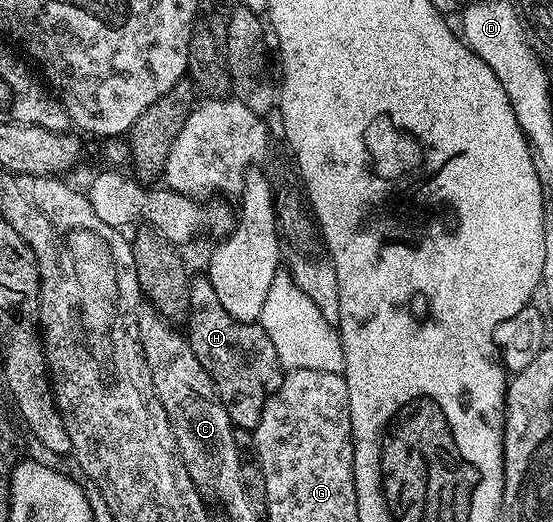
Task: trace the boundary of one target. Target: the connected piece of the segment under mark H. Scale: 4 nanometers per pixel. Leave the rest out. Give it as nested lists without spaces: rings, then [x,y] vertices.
[[[206,277],[192,278],[189,289],[189,313],[185,320],[187,342],[191,344],[197,361],[209,373],[219,391],[231,422],[236,428],[254,432],[261,421],[265,401],[281,385],[285,369],[279,364],[277,349],[258,322],[242,323],[225,311],[217,299],[213,285]]]

